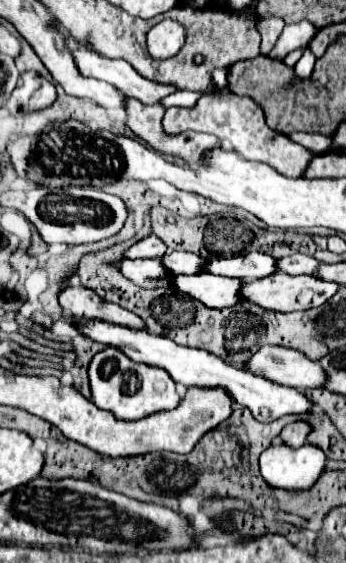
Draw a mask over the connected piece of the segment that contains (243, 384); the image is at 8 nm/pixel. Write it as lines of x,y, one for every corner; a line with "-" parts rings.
99,318
77,320
75,328
77,328
79,334
83,334
83,336
95,340
95,342
119,348
133,362
167,370
169,376
175,382
181,382
185,386
223,386
231,394
231,398
235,402
239,402
241,406
247,406
253,412
255,420
259,420
259,422
273,422
281,416
305,414
305,412
313,412
313,408
315,408
315,404
309,402
309,398
299,390
279,386
275,382
269,382
265,378
249,374
249,372
245,372
245,370
241,370
233,364
225,364
221,358
217,358
217,356
213,356
205,350
175,344
173,340
169,340
165,336
159,336
159,334
151,334
147,330
133,330
133,328
113,324
113,322
105,322
105,320
99,320

